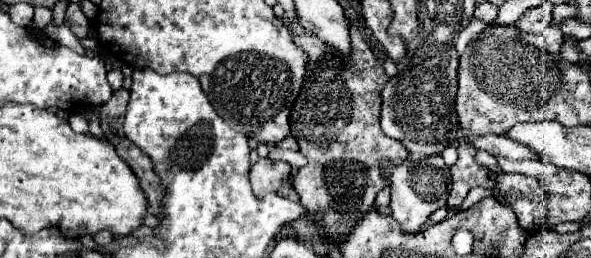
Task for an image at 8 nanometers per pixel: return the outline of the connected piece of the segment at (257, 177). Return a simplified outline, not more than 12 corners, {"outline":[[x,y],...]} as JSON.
{"outline":[[260,159],[250,171],[256,197],[278,193],[292,167]]}

